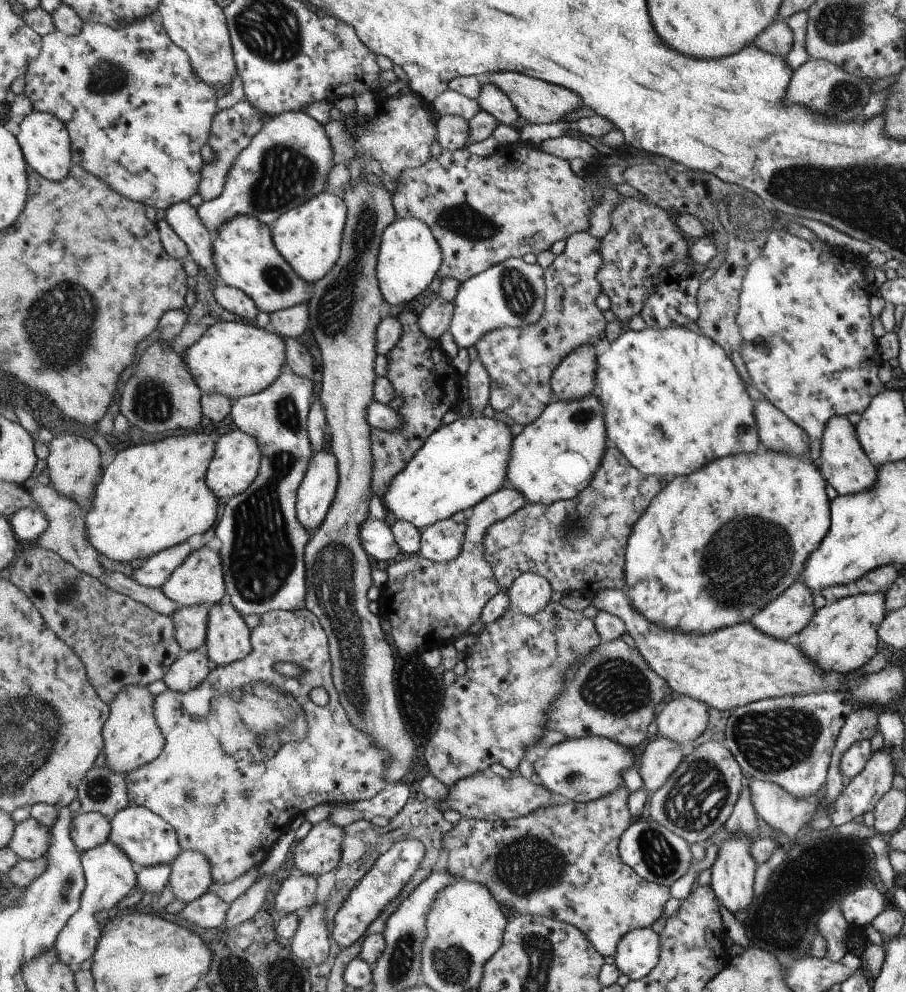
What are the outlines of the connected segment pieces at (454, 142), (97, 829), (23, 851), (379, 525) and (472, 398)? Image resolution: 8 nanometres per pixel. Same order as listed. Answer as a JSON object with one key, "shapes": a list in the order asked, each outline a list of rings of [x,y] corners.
{"shapes":[[[[444,115],[437,121],[437,139],[443,150],[465,148],[470,136],[469,121],[462,116]]],[[[99,812],[74,814],[72,839],[79,851],[87,851],[109,840],[112,826],[110,818]]],[[[31,816],[17,824],[11,846],[23,859],[34,860],[46,856],[51,843],[49,826]]],[[[378,516],[363,523],[360,535],[365,550],[377,562],[392,562],[401,552],[392,531]]],[[[479,357],[470,361],[469,369],[464,376],[468,381],[468,400],[472,407],[472,415],[482,415],[489,403],[490,377]]]]}

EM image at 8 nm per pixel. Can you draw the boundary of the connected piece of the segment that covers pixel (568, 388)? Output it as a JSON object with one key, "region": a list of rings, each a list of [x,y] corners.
{"region":[[[580,345],[564,358],[552,376],[554,399],[573,401],[592,394],[596,372],[594,345]]]}

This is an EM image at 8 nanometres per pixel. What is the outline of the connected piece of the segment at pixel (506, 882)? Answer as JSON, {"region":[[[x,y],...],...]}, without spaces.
{"region":[[[622,786],[614,793],[610,793],[606,797],[600,797],[596,801],[575,803],[570,800],[557,800],[556,804],[551,804],[549,807],[538,809],[528,816],[517,819],[508,819],[505,821],[461,819],[449,833],[443,836],[443,848],[447,848],[449,852],[447,870],[458,879],[466,879],[467,881],[474,881],[475,883],[486,885],[493,893],[493,897],[497,899],[497,902],[504,907],[512,909],[516,915],[538,915],[558,919],[562,922],[577,926],[589,938],[589,941],[603,957],[613,957],[617,953],[618,946],[620,946],[620,942],[623,940],[625,934],[634,929],[651,927],[652,924],[660,918],[664,904],[666,904],[666,901],[671,897],[669,887],[648,882],[645,878],[642,878],[633,867],[621,861],[620,838],[624,836],[624,833],[628,830],[630,824],[632,824],[631,812],[628,810],[627,805],[629,794],[630,792]]]}

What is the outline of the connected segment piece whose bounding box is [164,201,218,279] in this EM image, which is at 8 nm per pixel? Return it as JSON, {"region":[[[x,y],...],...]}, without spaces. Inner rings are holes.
{"region":[[[180,201],[180,202],[175,202],[172,206],[169,206],[168,209],[165,210],[165,219],[164,219],[171,227],[174,232],[187,244],[187,249],[189,250],[188,256],[192,257],[196,263],[198,264],[199,268],[203,268],[207,273],[216,275],[216,278],[218,279],[217,276],[217,271],[215,270],[215,265],[213,264],[213,254],[212,254],[212,232],[208,230],[208,227],[202,222],[202,219],[198,216],[197,213],[197,208],[192,207],[188,201]]]}

